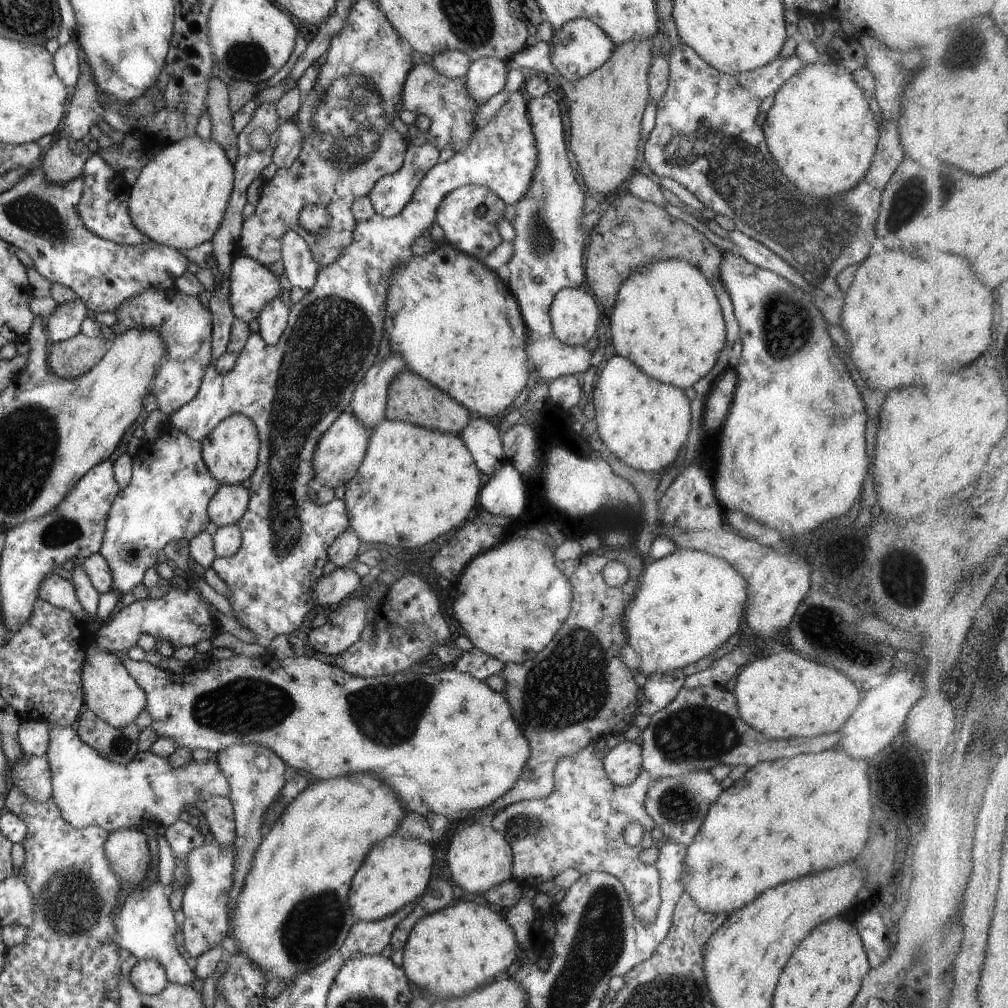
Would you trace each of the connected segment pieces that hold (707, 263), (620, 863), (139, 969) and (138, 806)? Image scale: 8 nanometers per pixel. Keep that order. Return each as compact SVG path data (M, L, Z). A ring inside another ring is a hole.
M628 193L619 195L606 206L605 212L587 234L583 257L585 287L607 314L616 301L620 284L631 271L659 259L680 258L694 264L713 284L719 280L722 252L691 225L671 218L664 209Z
M597 739L591 740L578 753L565 755L555 765L552 774L552 791L542 799L520 800L497 810L486 822L490 824L495 832L498 832L503 840L512 850L512 879L521 886L536 888L541 882L553 879L559 872L566 868L573 868L579 874L589 871L601 871L621 881L623 888L628 894L630 906L634 915L644 923L652 923L660 904L658 890L658 872L653 865L644 865L637 860L637 854L644 848L655 846L649 833L656 824L647 814L644 807L644 798L651 783L649 773L646 770L641 772L632 780L630 785L620 787L614 785L606 775L602 765L602 758L606 749L600 755L595 753ZM629 823L641 825L643 836L641 840L630 847L623 838L622 832Z
M138 959L126 977L137 991L146 996L158 993L167 984L165 969L153 959Z
M48 726L49 742L44 757L51 771L51 799L55 801L63 820L74 829L85 829L97 825L111 832L120 828L167 828L179 820L179 814L186 806L195 806L198 801L209 797L227 798L229 796L227 777L218 767L216 758L207 761L194 761L192 758L181 767L169 765L168 757L147 751L137 751L125 764L102 757L94 748L85 744L70 727Z

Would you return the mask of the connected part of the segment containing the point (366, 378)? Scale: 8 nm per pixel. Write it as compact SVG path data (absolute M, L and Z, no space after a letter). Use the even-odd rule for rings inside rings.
M390 350L385 360L375 360L363 373L363 378L352 392L347 409L364 427L372 429L384 419L388 384L405 370L407 368L400 355Z

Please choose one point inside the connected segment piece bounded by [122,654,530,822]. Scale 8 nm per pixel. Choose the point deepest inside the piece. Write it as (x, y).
(445, 743)

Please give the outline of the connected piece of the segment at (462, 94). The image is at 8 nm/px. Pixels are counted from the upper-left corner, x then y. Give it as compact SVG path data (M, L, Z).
M418 63L413 65L405 80L403 81L402 91L400 92L402 109L409 110L416 115L428 116L430 121L429 136L433 138L424 139L427 143L431 143L438 151L445 148L447 144L451 144L455 151L463 150L470 138L476 131L478 123L473 126L473 116L479 110L479 104L467 92L466 84L463 77L447 78L437 72L430 63Z

